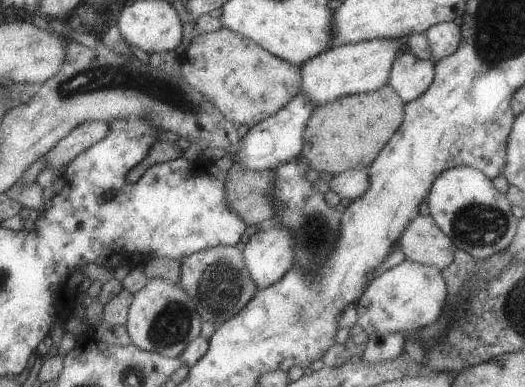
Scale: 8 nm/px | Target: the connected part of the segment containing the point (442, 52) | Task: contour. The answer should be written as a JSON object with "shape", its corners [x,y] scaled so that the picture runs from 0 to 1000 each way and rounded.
{"shape":[[[865,54],[842,57],[815,72],[808,88],[815,98],[823,129],[825,160],[855,147],[876,116],[880,72]]]}

